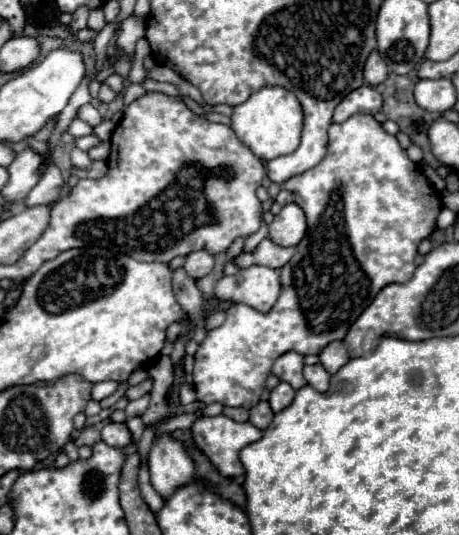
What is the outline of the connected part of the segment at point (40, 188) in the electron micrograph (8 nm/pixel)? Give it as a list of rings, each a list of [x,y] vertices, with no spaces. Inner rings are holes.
[[[48,158],[46,160],[46,170],[44,170],[40,182],[30,190],[30,194],[26,196],[22,206],[30,208],[30,206],[40,206],[40,204],[52,204],[52,202],[56,202],[60,198],[62,186],[64,186],[62,174],[54,166],[52,158]]]

